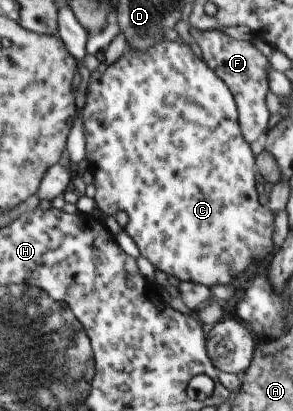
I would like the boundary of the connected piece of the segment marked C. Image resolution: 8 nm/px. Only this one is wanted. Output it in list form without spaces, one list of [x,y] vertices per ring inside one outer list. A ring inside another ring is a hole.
[[[180,38],[175,41],[162,39],[147,51],[130,51],[125,48],[122,58],[108,65],[104,72],[91,71],[85,96],[85,104],[80,112],[85,132],[85,158],[93,175],[95,206],[104,215],[114,215],[118,210],[126,212],[127,222],[123,231],[136,244],[140,257],[144,257],[155,270],[167,276],[175,276],[180,281],[202,284],[207,289],[214,284],[230,284],[238,274],[254,267],[272,250],[273,218],[272,211],[258,204],[256,196],[256,178],[254,178],[254,156],[241,134],[238,118],[238,106],[234,94],[203,60],[197,59],[188,45]]]

